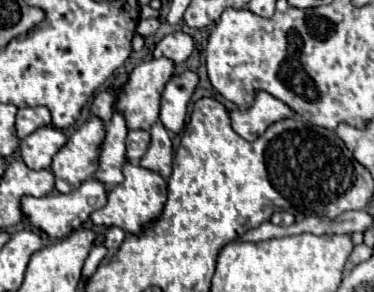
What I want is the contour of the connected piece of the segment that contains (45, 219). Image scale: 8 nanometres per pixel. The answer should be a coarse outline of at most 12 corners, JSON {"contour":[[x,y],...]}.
{"contour":[[87,180],[69,194],[23,196],[33,228],[65,238],[103,208],[105,186]]}

